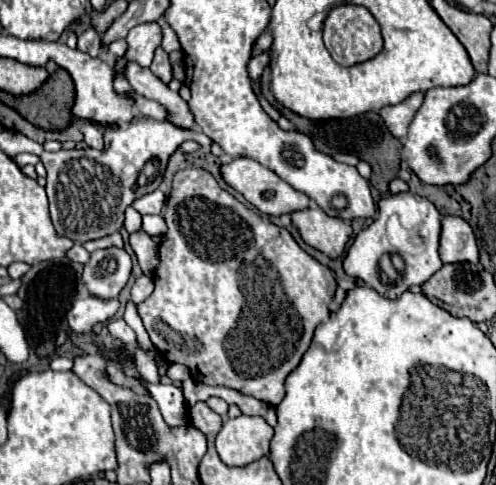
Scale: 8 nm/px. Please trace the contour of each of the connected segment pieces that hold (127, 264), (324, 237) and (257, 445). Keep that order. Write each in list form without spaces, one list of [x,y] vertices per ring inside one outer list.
[[[107,248],[91,254],[83,270],[83,284],[91,296],[109,300],[117,298],[131,274],[131,258],[125,250]]]
[[[311,204],[305,210],[293,212],[291,220],[297,226],[301,238],[309,246],[327,254],[329,258],[337,258],[343,254],[345,244],[353,232],[349,222],[327,216],[317,204]]]
[[[259,416],[225,418],[215,446],[223,464],[247,466],[269,454],[273,428]]]

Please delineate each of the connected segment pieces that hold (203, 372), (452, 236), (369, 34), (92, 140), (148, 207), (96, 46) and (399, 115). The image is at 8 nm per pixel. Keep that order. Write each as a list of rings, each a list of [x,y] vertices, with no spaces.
[[[185,168],[185,170],[179,170],[173,176],[173,190],[171,190],[171,196],[169,196],[169,202],[167,202],[167,210],[163,212],[163,218],[165,218],[165,222],[169,226],[169,232],[167,232],[167,240],[159,244],[159,266],[153,272],[155,288],[151,292],[151,296],[137,306],[137,312],[139,312],[141,320],[143,320],[145,330],[151,336],[153,346],[161,352],[161,356],[169,364],[187,366],[191,376],[193,376],[193,380],[197,380],[197,382],[203,382],[203,384],[209,384],[209,386],[227,386],[227,388],[239,390],[241,394],[253,396],[257,400],[263,400],[269,406],[277,406],[283,400],[283,396],[285,396],[285,388],[283,388],[285,378],[301,362],[303,354],[307,352],[307,348],[311,344],[315,328],[329,318],[329,304],[331,304],[335,288],[337,288],[333,270],[327,268],[325,264],[317,262],[313,256],[309,256],[293,240],[293,236],[285,228],[281,228],[281,226],[277,226],[277,224],[273,224],[269,220],[263,220],[259,214],[255,214],[253,210],[243,206],[237,198],[233,198],[229,192],[225,192],[217,184],[217,180],[203,168]]]
[[[445,216],[441,228],[441,248],[439,248],[443,264],[453,262],[479,262],[479,248],[473,230],[459,216]]]
[[[341,4],[327,14],[323,24],[323,42],[329,54],[333,56],[333,60],[339,62],[341,66],[353,66],[353,64],[365,62],[373,58],[383,46],[377,20],[371,16],[367,8],[355,6],[355,4]]]
[[[85,120],[85,122],[83,122],[81,132],[83,132],[83,136],[85,136],[87,146],[97,148],[97,150],[101,150],[101,148],[103,148],[103,136],[101,136],[101,130],[99,130],[99,126],[97,126],[95,122]]]
[[[151,192],[151,194],[145,194],[141,198],[137,198],[133,202],[133,208],[145,216],[145,214],[161,214],[163,210],[163,204],[165,204],[165,194],[163,192]]]
[[[91,28],[91,30],[85,30],[79,38],[77,38],[77,48],[81,52],[87,52],[89,56],[95,58],[101,58],[103,61],[106,61],[108,64],[113,65],[114,59],[107,59],[108,51],[103,44],[101,44],[101,36]]]
[[[413,92],[411,96],[407,96],[403,102],[395,104],[395,106],[385,106],[379,110],[379,116],[383,118],[385,126],[389,128],[389,132],[395,138],[403,138],[407,134],[407,128],[415,116],[415,112],[419,110],[423,102],[423,94],[421,92]]]

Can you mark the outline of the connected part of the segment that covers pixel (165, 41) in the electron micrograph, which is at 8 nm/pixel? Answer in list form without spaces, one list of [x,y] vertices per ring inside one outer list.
[[[164,17],[157,21],[163,31],[161,47],[169,54],[173,51],[181,51],[181,45],[175,32],[171,32],[171,28],[166,24]]]

